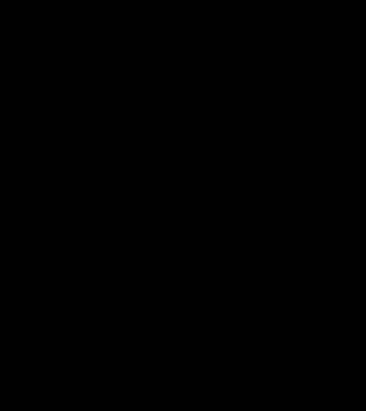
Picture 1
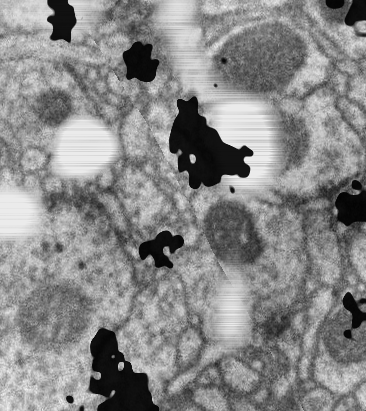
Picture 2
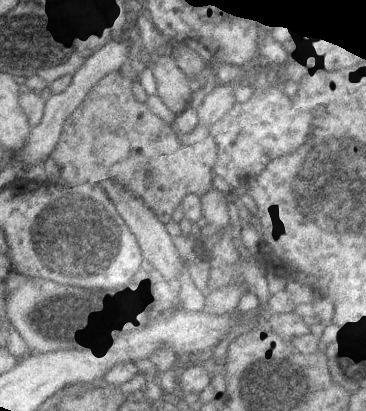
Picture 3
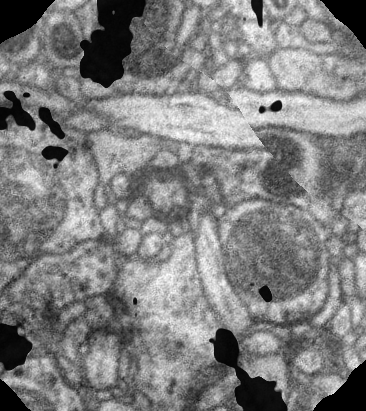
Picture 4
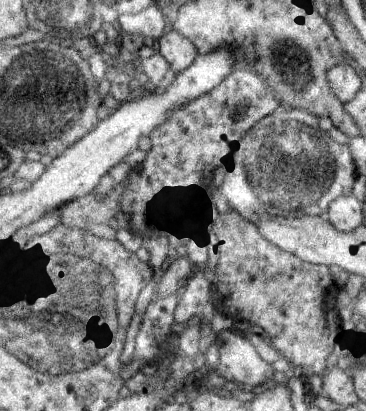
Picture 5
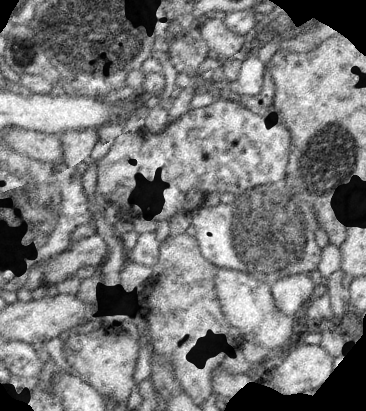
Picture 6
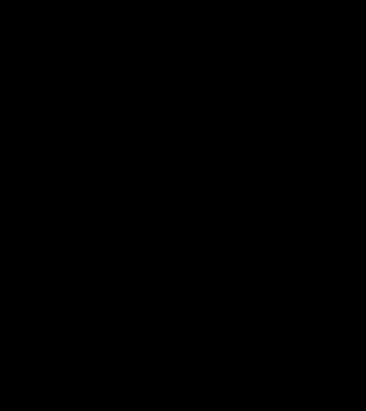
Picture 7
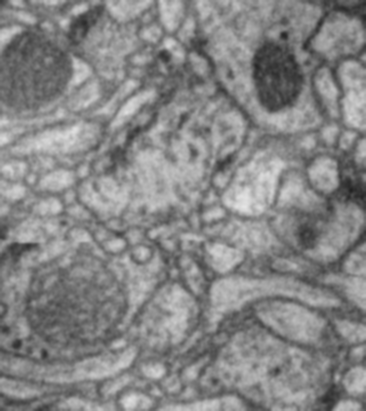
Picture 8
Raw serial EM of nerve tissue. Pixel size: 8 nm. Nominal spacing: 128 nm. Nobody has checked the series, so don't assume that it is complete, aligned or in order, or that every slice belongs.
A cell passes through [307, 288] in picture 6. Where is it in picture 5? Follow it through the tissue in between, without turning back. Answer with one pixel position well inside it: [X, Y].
[346, 213]

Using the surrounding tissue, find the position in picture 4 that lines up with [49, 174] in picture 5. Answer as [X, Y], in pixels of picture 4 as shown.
[94, 98]

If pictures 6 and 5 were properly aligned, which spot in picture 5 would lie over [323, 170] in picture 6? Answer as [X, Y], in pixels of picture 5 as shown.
[292, 85]

